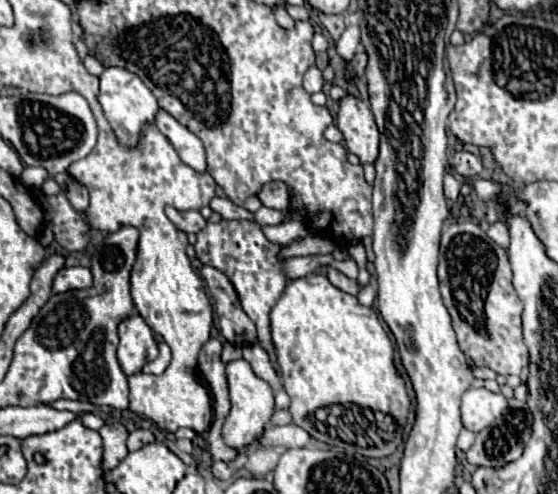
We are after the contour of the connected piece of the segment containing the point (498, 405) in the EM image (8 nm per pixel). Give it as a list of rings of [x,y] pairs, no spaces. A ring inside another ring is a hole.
[[[470,388],[462,396],[462,424],[474,434],[494,426],[506,410],[506,398],[502,394],[492,394],[486,388]]]

